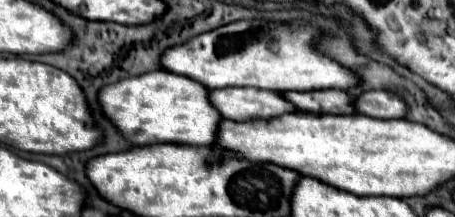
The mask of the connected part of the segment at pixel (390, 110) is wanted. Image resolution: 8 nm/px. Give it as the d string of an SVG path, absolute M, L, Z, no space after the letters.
M365 91L357 97L355 107L361 115L377 119L401 119L409 113L409 105L393 91Z

